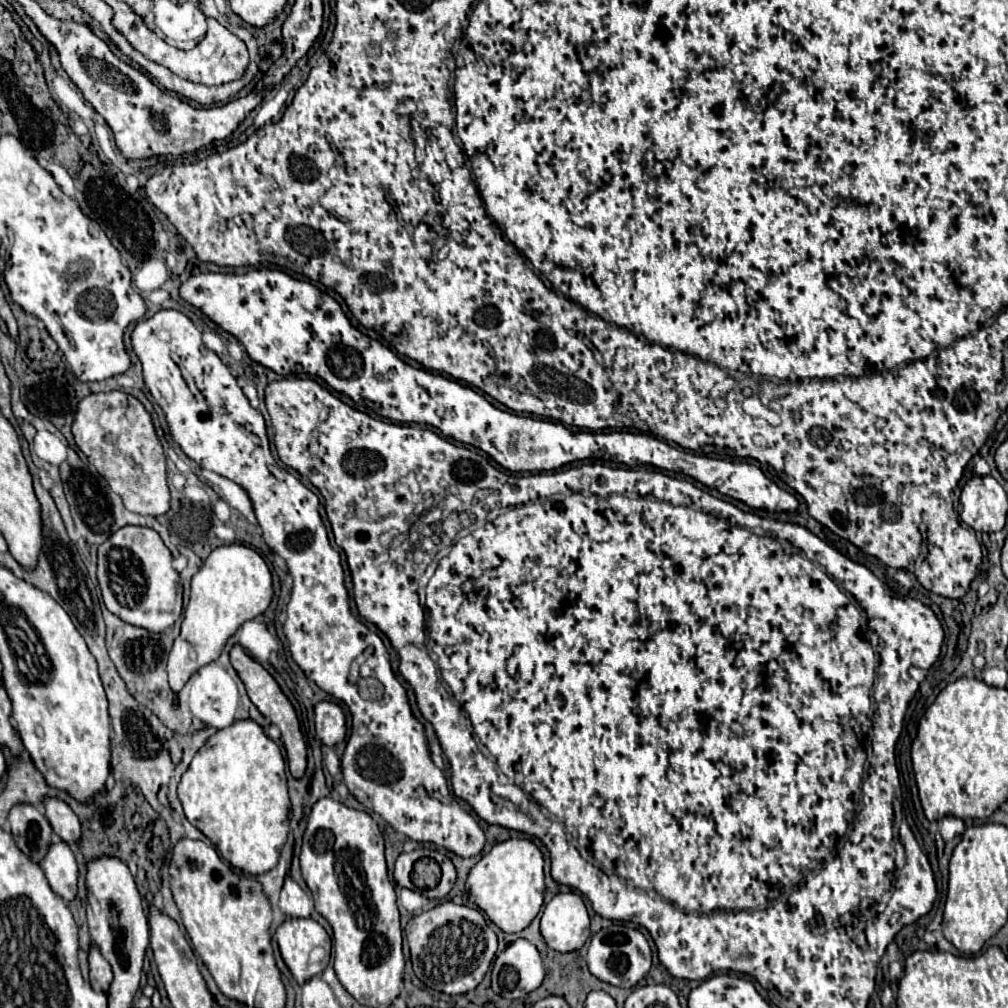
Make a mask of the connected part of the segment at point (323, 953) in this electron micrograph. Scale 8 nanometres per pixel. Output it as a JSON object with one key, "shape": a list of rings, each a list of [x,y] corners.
{"shape":[[[286,919],[274,933],[280,955],[286,963],[286,967],[290,969],[292,977],[296,979],[298,985],[306,983],[308,979],[312,979],[314,975],[320,975],[330,959],[330,937],[328,933],[322,929],[322,925],[318,925],[314,919]]]}

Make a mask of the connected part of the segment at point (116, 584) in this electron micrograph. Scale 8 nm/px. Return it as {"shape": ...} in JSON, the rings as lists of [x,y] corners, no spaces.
{"shape":[[[126,525],[98,547],[98,583],[106,609],[122,621],[160,633],[182,615],[182,583],[160,535],[148,527]]]}

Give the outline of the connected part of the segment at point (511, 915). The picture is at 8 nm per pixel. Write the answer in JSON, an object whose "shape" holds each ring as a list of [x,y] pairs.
{"shape":[[[508,839],[492,847],[468,873],[466,891],[488,919],[504,933],[526,929],[544,902],[544,858],[530,839]]]}

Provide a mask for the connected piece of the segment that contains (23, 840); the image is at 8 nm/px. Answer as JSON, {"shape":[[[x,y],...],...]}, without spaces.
{"shape":[[[16,803],[8,815],[12,835],[22,853],[40,863],[52,841],[52,827],[40,807],[30,803]]]}

